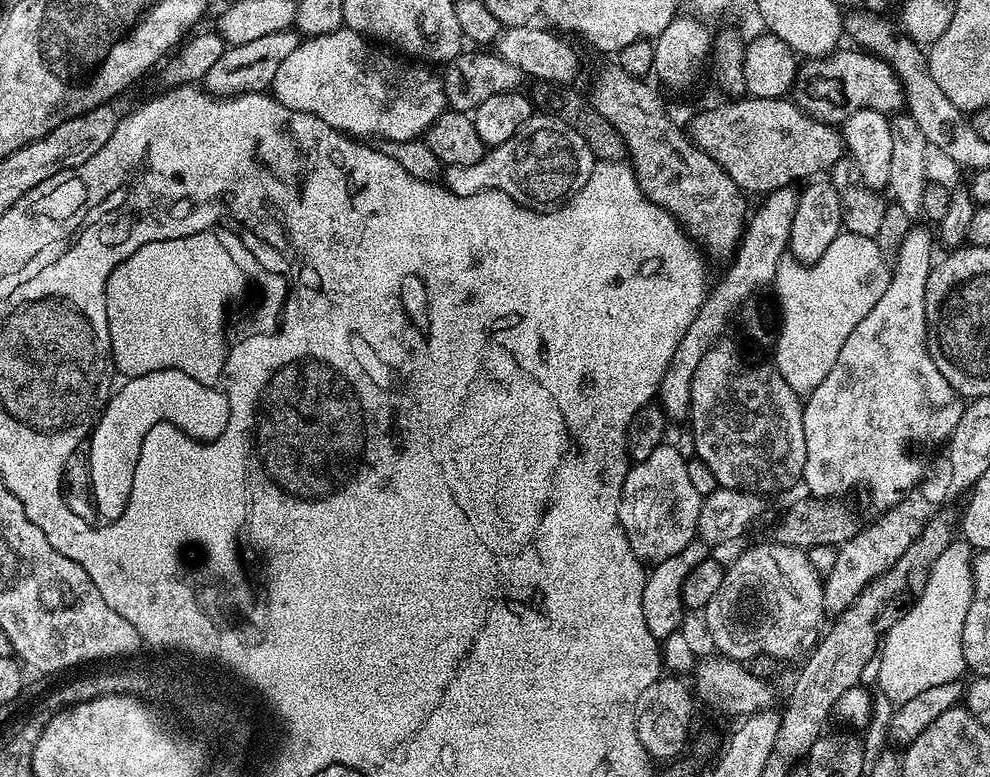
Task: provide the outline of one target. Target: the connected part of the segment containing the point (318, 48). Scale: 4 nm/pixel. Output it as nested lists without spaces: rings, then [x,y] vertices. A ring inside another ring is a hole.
[[[347,26],[297,43],[290,58],[278,66],[278,74],[271,87],[275,100],[291,112],[303,112],[308,118],[317,116],[322,123],[332,127],[329,129],[340,134],[353,132],[356,136],[380,136],[381,141],[423,137],[431,124],[446,111],[445,81],[439,75],[436,77],[434,73],[427,72],[424,69],[427,67],[405,62],[387,51],[375,52],[371,46],[373,47],[365,37]]]

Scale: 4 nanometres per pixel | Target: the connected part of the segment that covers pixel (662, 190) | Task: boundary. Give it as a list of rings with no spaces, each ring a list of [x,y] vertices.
[[[611,66],[592,90],[591,107],[620,135],[627,163],[645,200],[671,216],[684,235],[697,245],[700,243],[710,255],[731,257],[746,227],[745,193],[740,191],[737,181],[731,180],[706,155],[694,162],[684,162],[682,172],[676,172],[676,158],[660,136],[660,126],[666,124],[670,112],[664,109],[663,98],[648,83],[647,79],[631,77],[619,67]]]

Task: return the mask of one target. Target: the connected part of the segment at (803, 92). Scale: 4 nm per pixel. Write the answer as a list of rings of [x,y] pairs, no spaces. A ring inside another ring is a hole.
[[[836,50],[823,59],[815,59],[797,67],[794,103],[805,116],[822,124],[840,126],[863,108],[892,114],[896,107],[901,107],[903,93],[891,69],[862,50],[852,51],[856,52]]]

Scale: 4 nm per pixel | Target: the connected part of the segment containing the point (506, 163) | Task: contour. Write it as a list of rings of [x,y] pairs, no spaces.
[[[521,131],[516,132],[514,138],[489,147],[478,162],[465,168],[449,167],[443,173],[443,183],[455,196],[469,196],[479,192],[505,192],[521,208],[534,204],[538,206],[538,202],[544,202],[540,198],[546,198],[546,168],[536,168],[536,164],[532,164],[532,152],[528,152],[528,144],[536,143],[538,140],[524,140]]]

